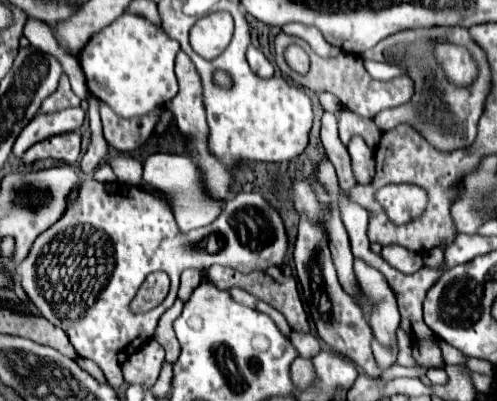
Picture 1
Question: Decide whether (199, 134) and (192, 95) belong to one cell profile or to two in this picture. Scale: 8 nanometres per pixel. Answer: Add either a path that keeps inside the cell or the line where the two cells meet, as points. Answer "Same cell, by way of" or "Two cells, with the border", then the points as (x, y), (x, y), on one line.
Same cell, by way of (189, 115)

